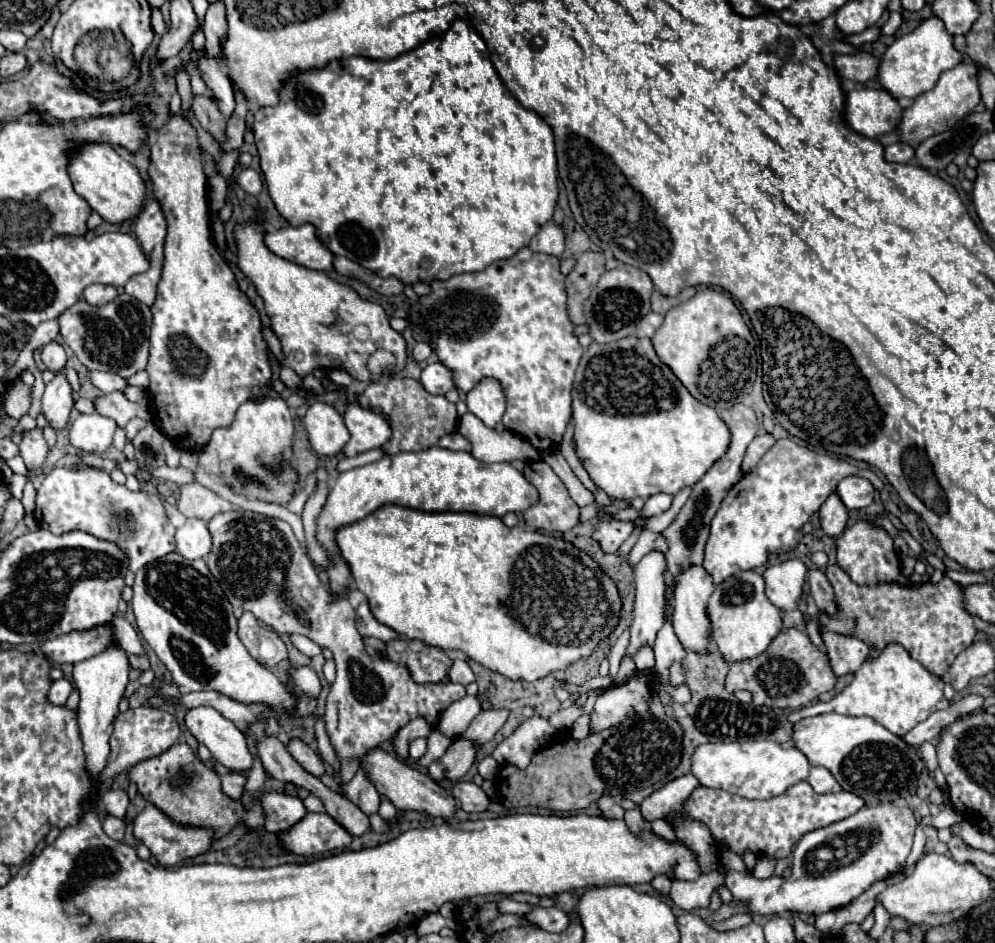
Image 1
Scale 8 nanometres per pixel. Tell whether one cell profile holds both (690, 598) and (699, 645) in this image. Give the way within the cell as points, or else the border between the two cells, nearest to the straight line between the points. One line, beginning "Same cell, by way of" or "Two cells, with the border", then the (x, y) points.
Same cell, by way of (695, 632)

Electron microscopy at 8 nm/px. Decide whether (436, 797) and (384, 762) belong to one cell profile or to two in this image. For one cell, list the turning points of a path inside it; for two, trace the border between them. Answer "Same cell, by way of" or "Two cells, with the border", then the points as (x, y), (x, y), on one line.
Same cell, by way of (435, 797)

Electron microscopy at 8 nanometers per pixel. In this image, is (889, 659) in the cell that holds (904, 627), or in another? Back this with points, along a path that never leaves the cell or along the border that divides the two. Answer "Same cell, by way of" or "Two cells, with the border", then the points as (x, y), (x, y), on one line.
Two cells, with the border (867, 659), (877, 658), (878, 654), (881, 654), (885, 647), (890, 646), (890, 644), (897, 644), (903, 646), (903, 649), (928, 671)

